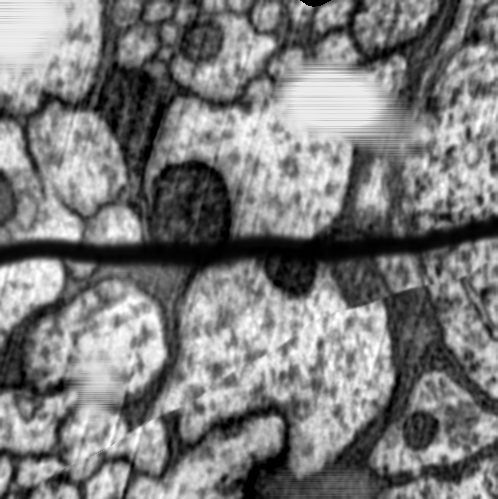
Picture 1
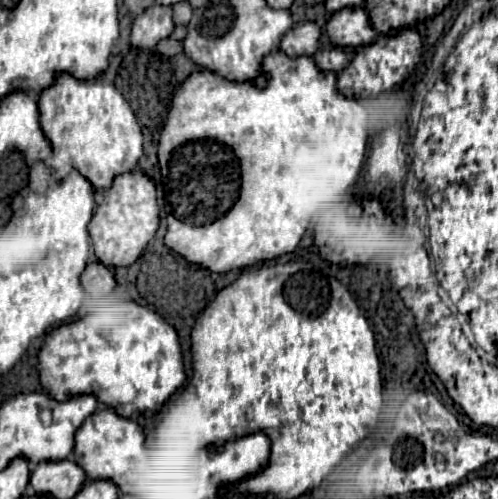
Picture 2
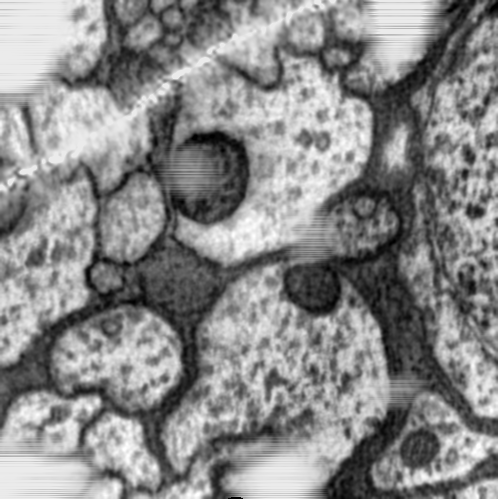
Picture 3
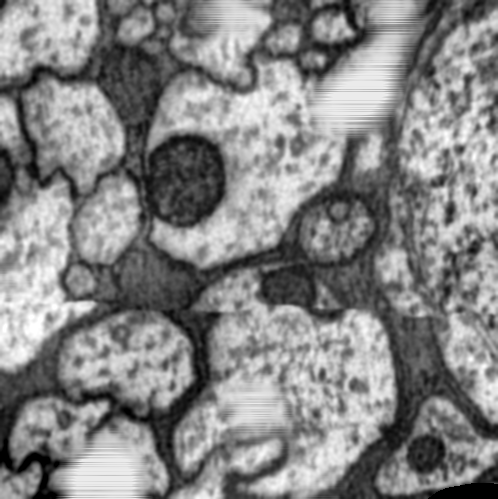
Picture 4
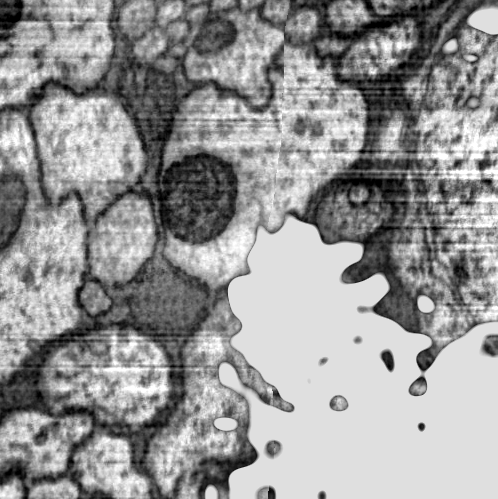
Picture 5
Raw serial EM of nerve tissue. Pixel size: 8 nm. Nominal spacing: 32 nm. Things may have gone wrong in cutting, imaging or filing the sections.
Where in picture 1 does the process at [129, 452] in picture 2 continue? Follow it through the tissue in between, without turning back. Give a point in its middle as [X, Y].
[93, 440]

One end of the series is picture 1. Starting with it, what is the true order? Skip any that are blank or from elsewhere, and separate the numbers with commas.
1, 2, 4, 3, 5

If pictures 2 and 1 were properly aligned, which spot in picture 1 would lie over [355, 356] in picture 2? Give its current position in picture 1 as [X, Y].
[369, 331]

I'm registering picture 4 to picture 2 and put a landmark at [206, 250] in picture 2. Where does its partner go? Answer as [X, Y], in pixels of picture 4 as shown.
[190, 249]

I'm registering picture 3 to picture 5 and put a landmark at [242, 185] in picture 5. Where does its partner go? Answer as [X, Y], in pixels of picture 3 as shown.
[252, 165]

